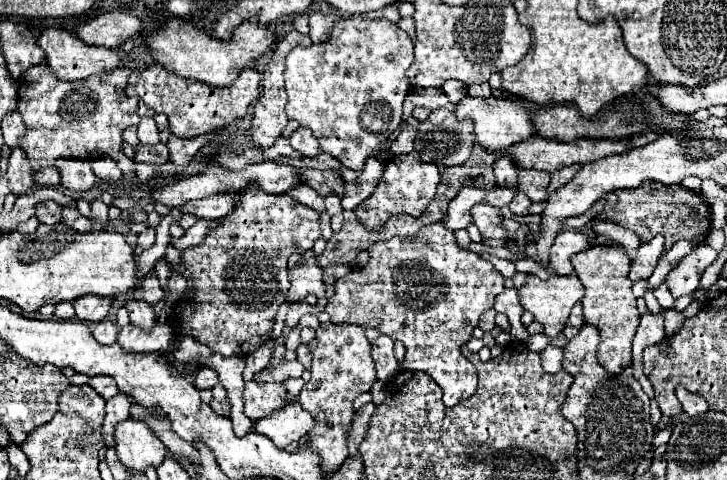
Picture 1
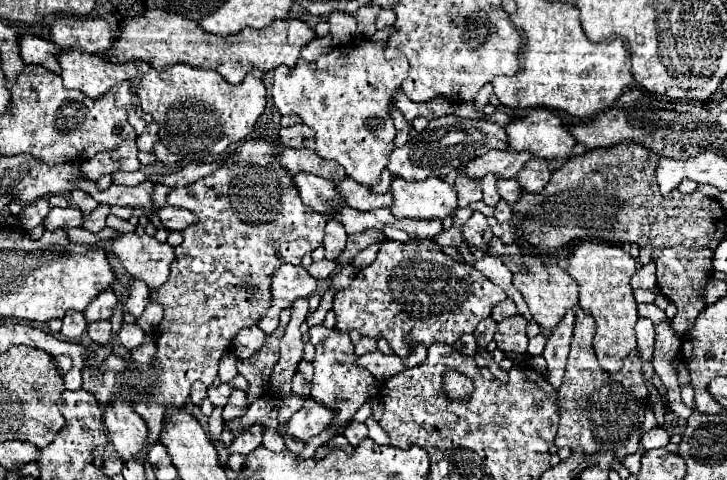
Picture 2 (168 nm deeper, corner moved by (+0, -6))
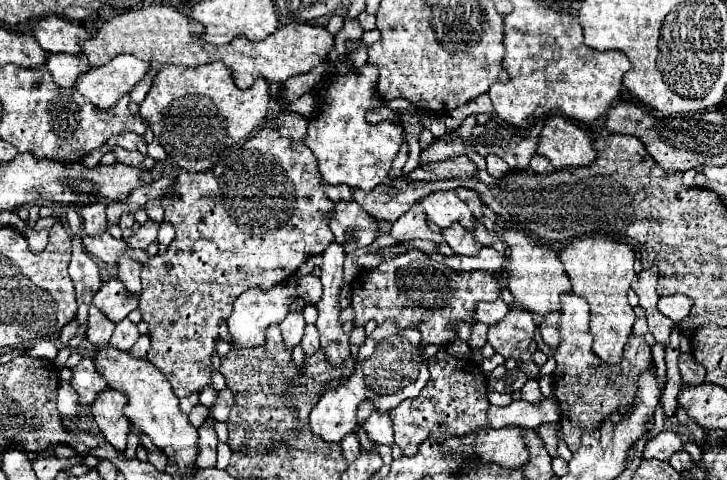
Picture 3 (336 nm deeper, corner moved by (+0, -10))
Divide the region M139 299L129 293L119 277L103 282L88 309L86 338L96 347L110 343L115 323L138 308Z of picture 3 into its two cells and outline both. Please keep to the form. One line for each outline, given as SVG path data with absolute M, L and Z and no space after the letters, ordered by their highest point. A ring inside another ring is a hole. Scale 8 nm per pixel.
M113 277L102 283L94 294L92 306L95 306L110 322L123 320L130 312L138 308L140 297L130 294L119 277Z
M89 306L86 338L96 347L110 343L115 323L102 315L95 306Z

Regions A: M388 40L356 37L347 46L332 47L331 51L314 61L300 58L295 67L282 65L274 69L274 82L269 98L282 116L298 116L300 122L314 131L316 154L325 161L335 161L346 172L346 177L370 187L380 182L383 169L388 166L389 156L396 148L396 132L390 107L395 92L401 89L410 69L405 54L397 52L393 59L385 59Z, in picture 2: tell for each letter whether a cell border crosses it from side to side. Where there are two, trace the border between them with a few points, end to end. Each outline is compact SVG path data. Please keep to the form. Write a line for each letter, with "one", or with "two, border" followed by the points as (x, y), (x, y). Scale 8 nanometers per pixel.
A: one

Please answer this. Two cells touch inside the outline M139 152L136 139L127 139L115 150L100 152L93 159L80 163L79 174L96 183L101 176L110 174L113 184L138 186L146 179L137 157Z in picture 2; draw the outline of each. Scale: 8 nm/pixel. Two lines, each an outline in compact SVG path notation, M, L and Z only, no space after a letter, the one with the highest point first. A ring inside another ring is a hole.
M127 139L115 150L100 152L93 159L80 163L79 174L97 183L101 176L114 174L118 170L132 172L141 169L142 164L137 157L139 152L136 139Z
M137 169L132 172L118 170L115 171L114 174L111 174L111 178L113 180L113 184L126 187L138 186L146 179L145 174L141 169Z

